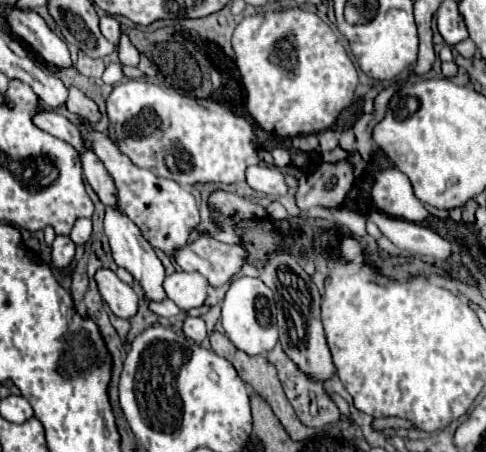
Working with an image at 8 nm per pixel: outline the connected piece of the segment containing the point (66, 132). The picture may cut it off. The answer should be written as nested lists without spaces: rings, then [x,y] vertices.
[[[42,109],[32,117],[32,123],[36,127],[40,127],[42,131],[46,131],[46,133],[50,133],[50,135],[66,141],[66,143],[70,143],[80,153],[84,153],[86,147],[84,147],[84,141],[80,137],[80,133],[78,133],[78,127],[72,121],[68,121],[62,113],[52,111],[52,109]]]

